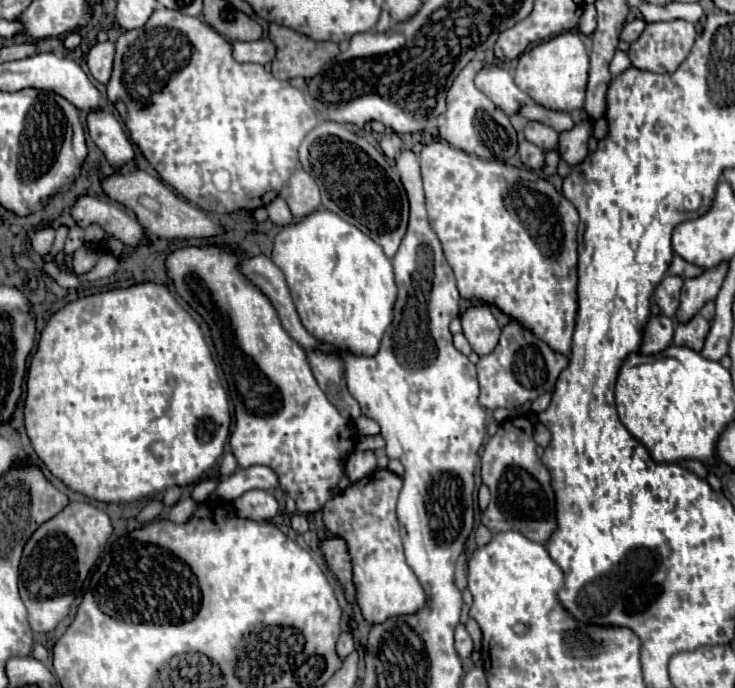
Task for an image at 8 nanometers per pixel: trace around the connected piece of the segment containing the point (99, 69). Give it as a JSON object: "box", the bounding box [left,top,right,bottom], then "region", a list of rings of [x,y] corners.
{"box":[87,41,115,83],"region":[[[111,41],[105,43],[95,43],[89,53],[87,53],[87,67],[91,75],[99,83],[107,83],[113,67],[113,55],[115,55],[115,45]]]}

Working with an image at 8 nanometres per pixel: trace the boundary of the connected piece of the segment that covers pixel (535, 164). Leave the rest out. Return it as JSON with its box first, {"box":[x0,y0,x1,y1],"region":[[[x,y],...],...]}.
{"box":[519,139,545,171],"region":[[[525,139],[519,141],[519,161],[521,161],[525,167],[539,171],[539,169],[543,167],[543,157],[545,157],[545,153],[543,153],[539,147],[531,145],[531,143],[525,141]]]}

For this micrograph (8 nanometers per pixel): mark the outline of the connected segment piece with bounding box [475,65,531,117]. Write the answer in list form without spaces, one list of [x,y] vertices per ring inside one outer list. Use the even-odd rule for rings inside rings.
[[[499,65],[481,69],[475,77],[475,85],[509,117],[519,115],[519,109],[531,101],[529,95],[515,85],[511,73]]]

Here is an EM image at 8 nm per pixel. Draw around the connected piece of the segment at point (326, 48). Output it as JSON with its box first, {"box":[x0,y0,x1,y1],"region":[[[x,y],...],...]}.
{"box":[269,23,339,81],"region":[[[271,23],[269,41],[277,47],[273,59],[273,75],[287,81],[293,77],[315,77],[325,61],[331,61],[339,47],[331,41],[313,41],[293,29]]]}

